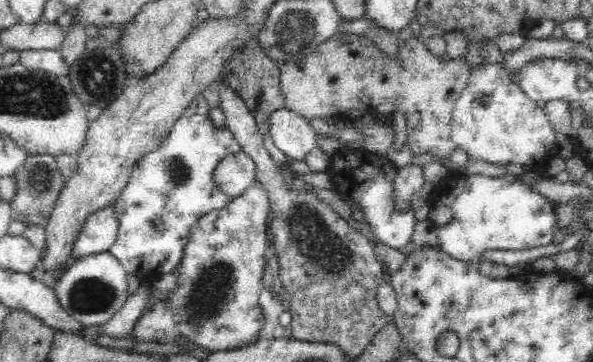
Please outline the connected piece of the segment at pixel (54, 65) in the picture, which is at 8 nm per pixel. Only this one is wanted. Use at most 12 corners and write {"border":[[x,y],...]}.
{"border":[[60,49],[18,51],[18,64],[68,77]]}

